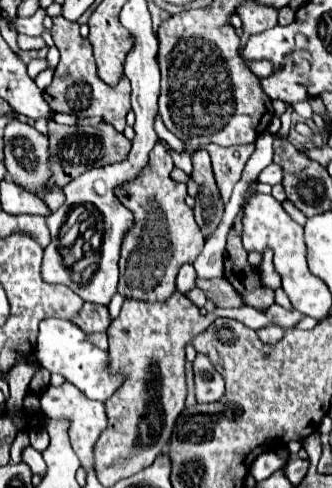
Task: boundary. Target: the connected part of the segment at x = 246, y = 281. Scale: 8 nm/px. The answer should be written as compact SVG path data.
M231 229L231 235L227 237L223 271L223 277L233 285L245 305L255 309L267 309L273 305L273 291L261 285L259 269L249 265L247 251L243 251L241 237L235 235L235 229Z

